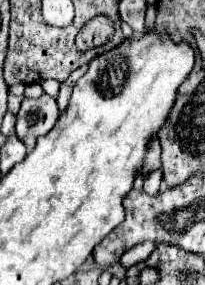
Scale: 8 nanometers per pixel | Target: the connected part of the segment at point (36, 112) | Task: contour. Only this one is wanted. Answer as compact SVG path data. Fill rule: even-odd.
M42 95L40 99L24 99L16 117L16 135L28 147L34 149L38 137L48 133L58 121L58 105L50 95Z

